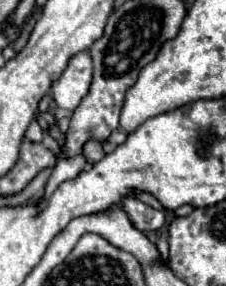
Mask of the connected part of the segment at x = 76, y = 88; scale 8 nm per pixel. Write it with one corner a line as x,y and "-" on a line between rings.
87,50
73,54
63,74
51,84
53,100
59,108
75,110
83,96
87,94
93,78
93,62
87,56

